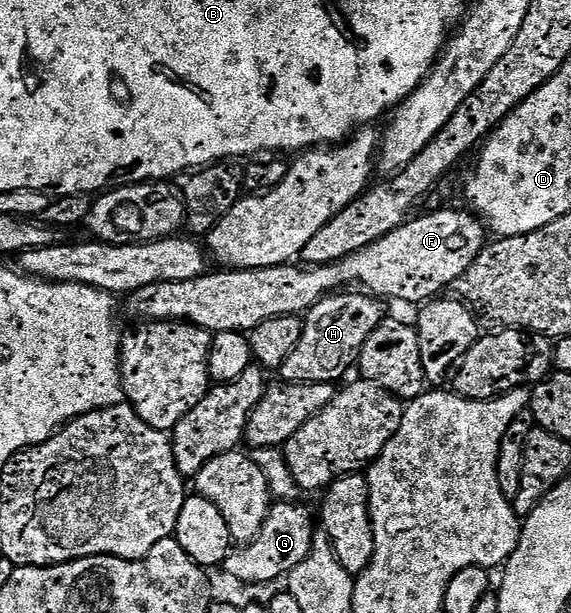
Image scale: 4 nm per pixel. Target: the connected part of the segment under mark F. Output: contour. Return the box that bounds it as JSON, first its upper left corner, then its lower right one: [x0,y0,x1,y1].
[125,208,488,334]

